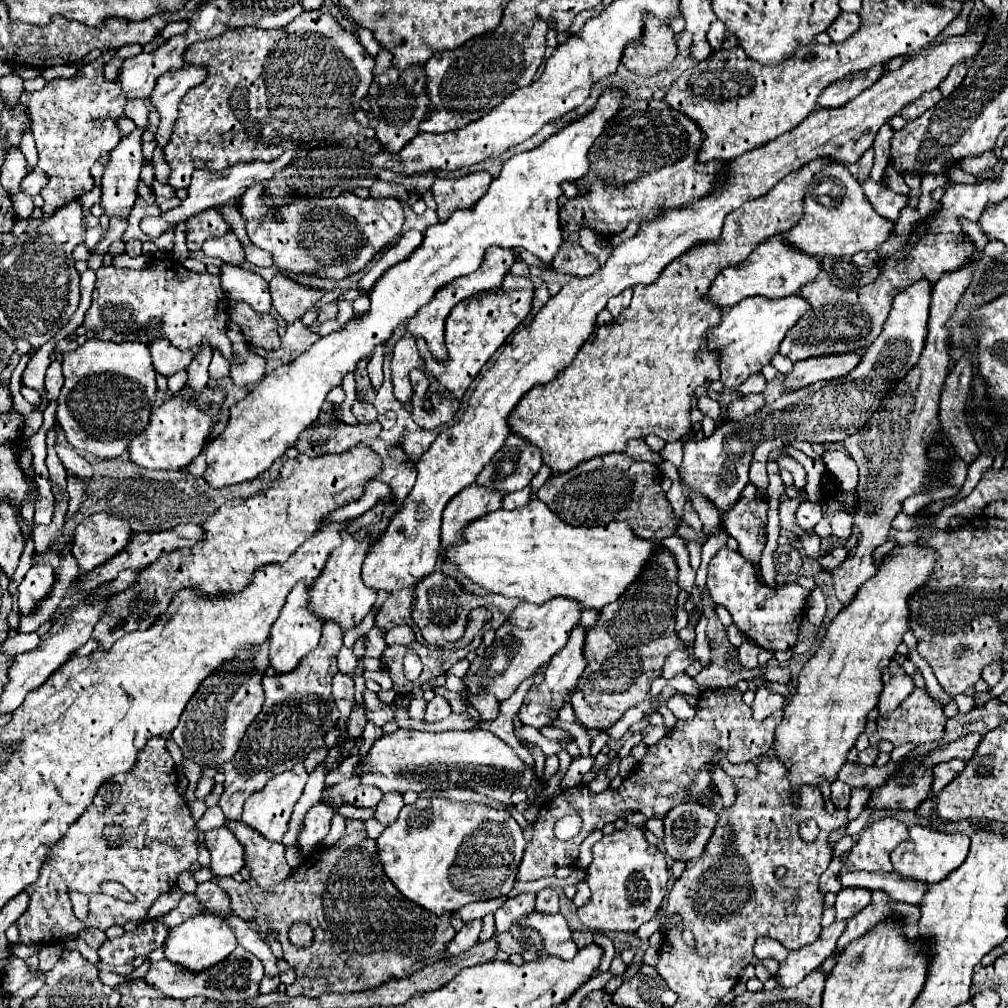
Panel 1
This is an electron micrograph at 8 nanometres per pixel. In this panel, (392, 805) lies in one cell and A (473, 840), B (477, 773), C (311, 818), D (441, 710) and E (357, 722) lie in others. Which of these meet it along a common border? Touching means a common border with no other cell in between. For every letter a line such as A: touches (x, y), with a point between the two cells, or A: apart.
A: touches (397, 816)
B: touches (394, 790)
C: apart
D: apart
E: apart

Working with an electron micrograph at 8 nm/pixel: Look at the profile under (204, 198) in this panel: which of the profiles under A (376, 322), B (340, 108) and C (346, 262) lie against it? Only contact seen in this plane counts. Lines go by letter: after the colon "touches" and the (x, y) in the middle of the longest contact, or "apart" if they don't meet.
A: apart
B: touches (245, 161)
C: touches (248, 187)

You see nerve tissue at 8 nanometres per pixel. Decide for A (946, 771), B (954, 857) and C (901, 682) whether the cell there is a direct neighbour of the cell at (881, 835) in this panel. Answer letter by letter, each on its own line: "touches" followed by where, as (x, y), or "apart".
A: apart
B: touches (896, 847)
C: apart

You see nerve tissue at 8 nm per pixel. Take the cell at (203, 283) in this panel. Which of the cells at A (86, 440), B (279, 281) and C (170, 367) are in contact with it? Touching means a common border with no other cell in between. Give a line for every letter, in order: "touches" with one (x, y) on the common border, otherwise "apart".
A: touches (122, 341)
B: apart
C: touches (173, 345)

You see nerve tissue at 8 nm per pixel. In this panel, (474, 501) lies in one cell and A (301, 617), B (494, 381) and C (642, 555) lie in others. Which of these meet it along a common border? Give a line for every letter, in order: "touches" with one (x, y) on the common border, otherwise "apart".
A: apart
B: touches (444, 509)
C: touches (467, 524)

